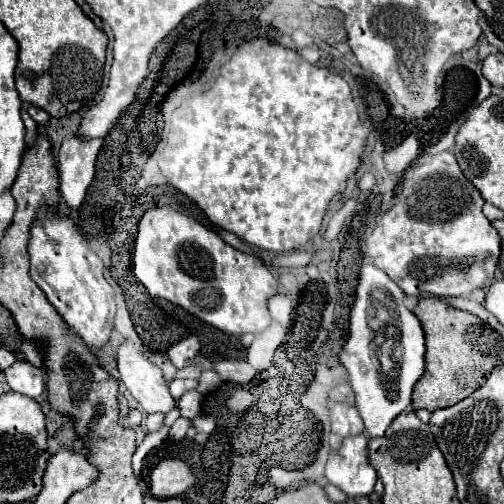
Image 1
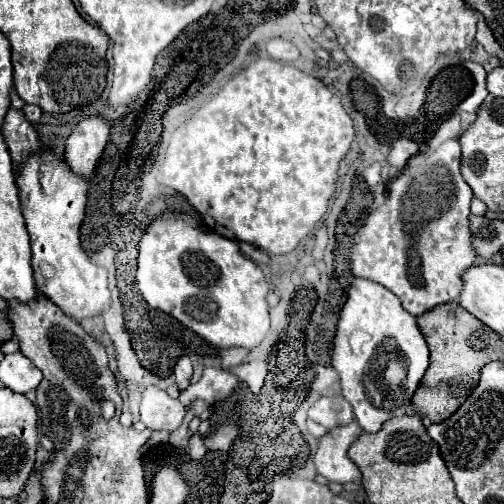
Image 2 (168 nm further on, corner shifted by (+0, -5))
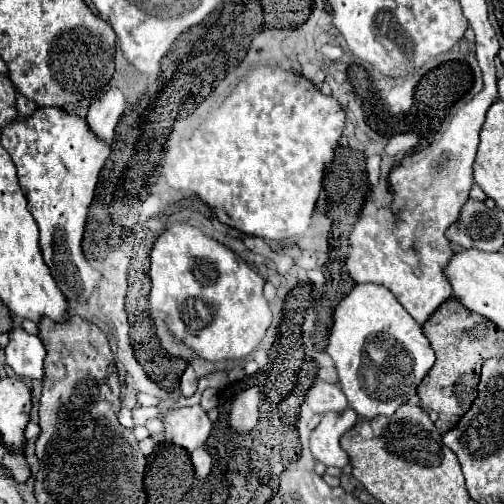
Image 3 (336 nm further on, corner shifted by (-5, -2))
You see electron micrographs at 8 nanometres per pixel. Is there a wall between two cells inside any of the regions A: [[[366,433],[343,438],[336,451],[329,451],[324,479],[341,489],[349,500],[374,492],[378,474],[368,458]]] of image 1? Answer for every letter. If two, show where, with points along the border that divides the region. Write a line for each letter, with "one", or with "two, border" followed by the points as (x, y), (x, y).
A: one

